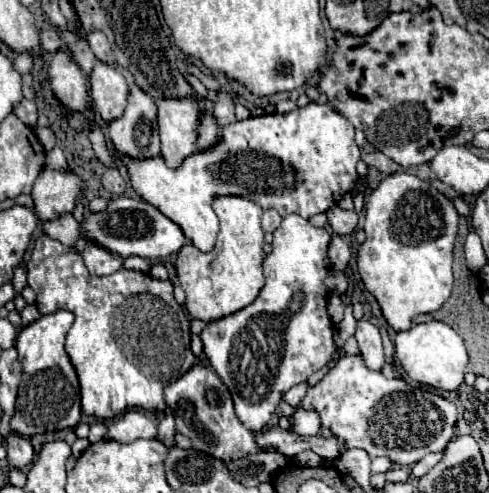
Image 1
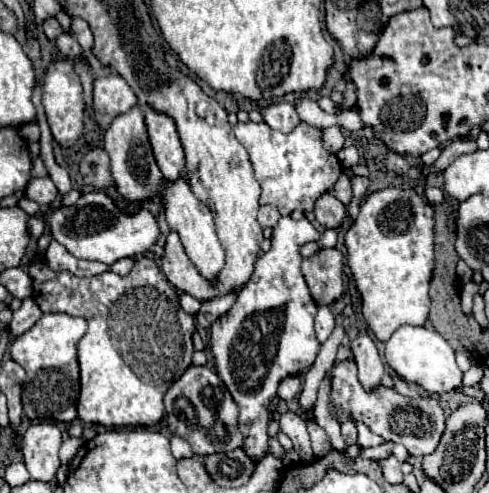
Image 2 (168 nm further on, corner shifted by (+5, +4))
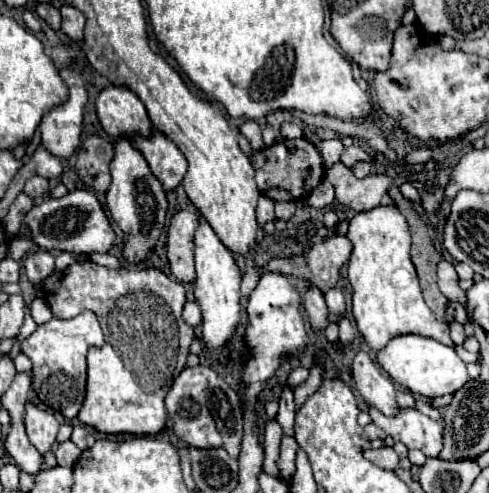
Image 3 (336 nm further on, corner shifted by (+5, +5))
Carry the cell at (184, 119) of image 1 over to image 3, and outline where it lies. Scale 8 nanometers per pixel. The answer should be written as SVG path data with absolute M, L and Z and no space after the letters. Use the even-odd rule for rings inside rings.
M154 131L150 139L136 135L130 141L144 155L152 175L162 183L164 191L172 191L182 183L188 163L182 151L168 137Z

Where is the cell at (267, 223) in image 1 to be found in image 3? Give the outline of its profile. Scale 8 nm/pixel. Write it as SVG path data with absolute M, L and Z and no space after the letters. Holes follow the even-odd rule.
M260 195L258 199L258 207L256 207L256 219L258 219L258 225L262 227L266 221L274 221L274 203L270 199L266 199L264 195Z

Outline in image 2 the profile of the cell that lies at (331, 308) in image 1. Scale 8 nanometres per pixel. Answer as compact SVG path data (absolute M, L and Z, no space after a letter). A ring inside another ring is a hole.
M320 306L318 308L314 328L316 328L316 336L318 336L320 342L324 342L332 334L332 330L334 330L334 314L332 314L330 306Z

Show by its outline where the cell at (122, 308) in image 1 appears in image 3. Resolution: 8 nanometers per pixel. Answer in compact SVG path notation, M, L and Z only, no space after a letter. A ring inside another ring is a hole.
M92 261L74 263L62 275L54 273L44 285L46 301L54 317L70 319L90 309L98 315L106 343L100 349L88 351L88 385L86 399L78 413L80 423L98 429L108 435L156 435L166 425L164 397L172 387L172 381L186 365L188 347L194 339L194 329L182 319L182 307L186 303L186 289L180 281L164 275L158 269L120 267L108 269Z

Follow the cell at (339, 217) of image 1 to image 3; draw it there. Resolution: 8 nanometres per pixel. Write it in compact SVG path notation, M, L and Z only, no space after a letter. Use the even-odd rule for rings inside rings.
M322 179L322 183L314 187L314 191L308 195L308 203L310 207L316 207L316 209L324 209L334 203L334 187L330 185L328 179Z

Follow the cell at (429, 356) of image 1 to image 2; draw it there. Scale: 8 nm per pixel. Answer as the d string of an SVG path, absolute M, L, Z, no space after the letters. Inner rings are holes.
M402 326L386 342L386 362L408 382L422 386L430 394L456 390L462 384L462 370L456 364L454 348L432 326Z

